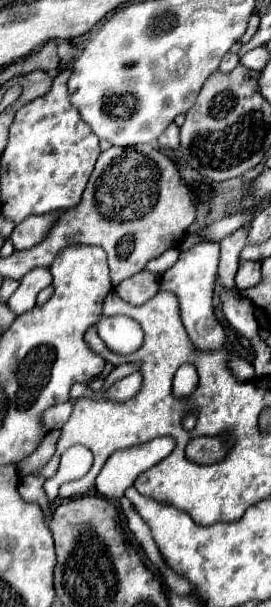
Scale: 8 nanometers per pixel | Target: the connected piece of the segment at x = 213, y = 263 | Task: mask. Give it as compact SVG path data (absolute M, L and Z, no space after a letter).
M198 243L192 249L180 253L180 259L174 267L170 267L162 275L160 287L164 291L170 291L178 297L180 303L180 317L182 325L188 333L188 339L194 343L200 351L218 351L226 349L226 335L222 325L214 317L212 309L212 297L214 297L214 283L216 283L216 269L218 269L218 257L220 257L220 243Z

